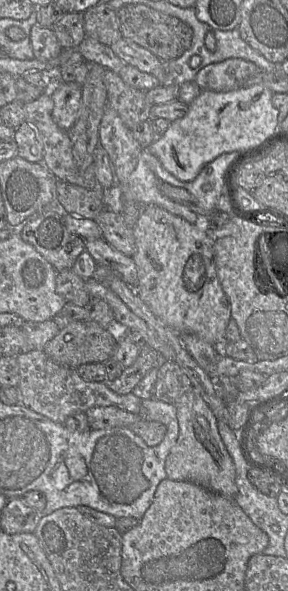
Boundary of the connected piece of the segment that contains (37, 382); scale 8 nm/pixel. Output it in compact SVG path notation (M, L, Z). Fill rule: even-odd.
M33 349L17 356L19 366L19 383L17 389L21 394L22 404L51 421L64 424L72 414L86 412L97 406L116 406L133 414L140 414L142 399L133 393L119 395L113 392L105 382L88 382L83 380L76 369L52 361L43 350Z

